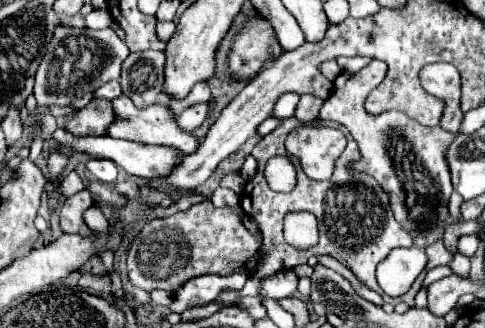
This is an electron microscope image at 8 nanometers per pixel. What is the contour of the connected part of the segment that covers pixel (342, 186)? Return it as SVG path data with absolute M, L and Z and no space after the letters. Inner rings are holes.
M294 116L292 118L286 118L282 122L282 126L278 126L274 132L270 132L268 136L264 136L252 150L252 156L258 160L258 172L256 176L248 182L248 186L244 188L244 194L242 194L242 210L254 218L262 230L262 260L258 262L256 270L254 270L254 276L258 278L264 278L264 276L270 276L282 268L294 268L298 264L304 264L310 256L318 256L318 254L330 254L334 256L336 260L340 260L342 264L346 264L366 286L370 286L372 290L376 290L386 302L390 304L400 304L400 302L406 302L408 306L414 306L414 296L416 292L422 288L422 280L424 280L424 274L426 270L420 274L420 278L412 284L412 288L398 296L398 298L392 298L388 296L380 286L378 286L378 280L376 280L376 264L386 258L386 254L392 250L392 248L398 248L398 246L404 246L404 248L410 248L412 246L412 236L406 234L406 230L402 230L402 226L398 226L398 222L394 220L394 216L390 214L390 204L388 204L388 194L382 190L382 186L378 186L378 182L374 182L374 178L370 178L370 174L366 172L354 172L350 174L346 170L346 164L352 162L352 160L360 160L360 150L354 142L352 136L344 134L346 140L348 140L348 146L346 150L342 152L342 156L336 160L336 166L334 166L334 172L328 180L322 180L322 182L316 182L312 178L308 178L298 162L294 162L296 166L296 174L298 174L298 182L294 186L292 192L288 194L282 194L282 192L274 192L266 178L264 178L264 168L266 168L266 162L272 158L272 156L288 156L286 148L284 148L284 140L286 136L294 130L294 128L300 128L302 122L296 120ZM288 212L312 212L316 218L318 218L318 228L320 228L320 242L308 250L298 250L294 246L290 246L284 236L282 236L282 222L286 218Z

